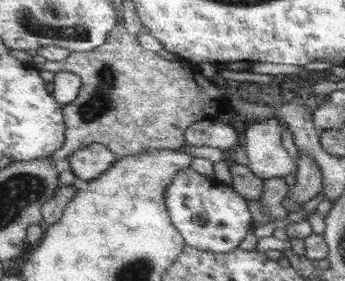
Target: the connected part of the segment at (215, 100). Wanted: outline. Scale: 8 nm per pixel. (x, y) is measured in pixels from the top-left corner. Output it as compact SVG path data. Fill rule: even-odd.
M122 21L117 22L115 30L110 33L107 44L89 54L71 52L62 62L46 60L38 64L36 69L53 73L60 71L76 73L83 80L78 98L63 106L67 118L67 143L51 156L60 167L73 152L86 148L94 143L104 144L115 152L119 158L142 152L146 149L161 148L179 150L187 144L187 130L195 122L217 118L227 108L227 90L216 84L212 78L206 78L198 70L185 67L180 61L162 58L154 51L144 49L139 44L139 36L130 34Z

